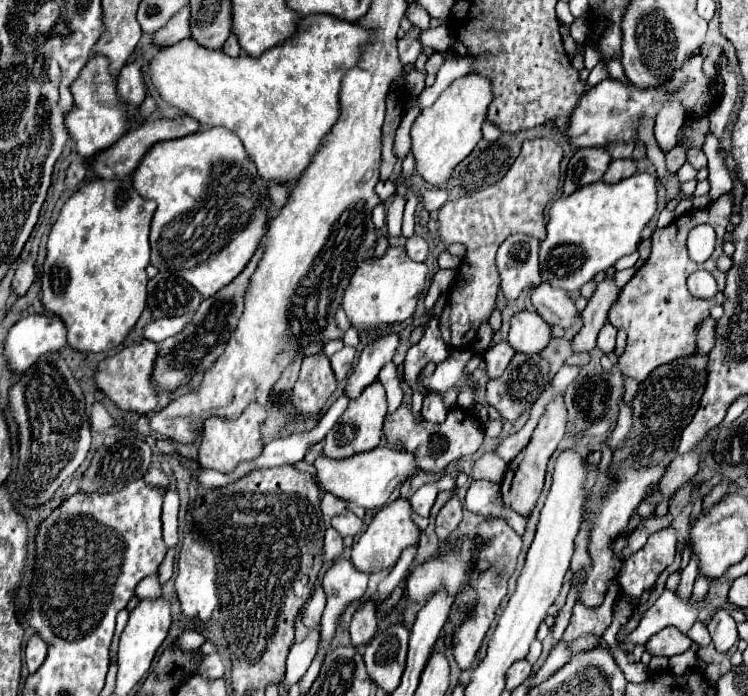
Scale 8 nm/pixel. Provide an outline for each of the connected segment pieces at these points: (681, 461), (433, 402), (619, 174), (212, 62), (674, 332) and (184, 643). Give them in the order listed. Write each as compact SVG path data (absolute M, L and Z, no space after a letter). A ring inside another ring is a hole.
M694 451L686 453L686 455L678 455L670 465L666 475L662 477L660 485L658 485L658 501L656 501L656 517L664 517L668 513L670 501L674 497L674 493L678 491L678 487L682 487L686 481L690 481L698 471L698 455Z
M430 391L424 399L424 405L422 405L422 417L430 423L442 423L446 419L446 409L444 409L444 403L442 403L442 397L440 393L434 393Z
M614 159L604 175L604 181L606 183L618 183L622 179L628 179L632 175L638 173L638 167L636 167L636 161L634 159Z
M308 15L298 21L292 39L264 51L260 57L228 57L224 51L212 51L194 43L194 39L186 39L170 47L162 47L150 59L148 73L156 91L168 105L178 107L204 127L226 127L238 135L266 183L292 183L310 165L324 135L336 123L340 115L338 93L342 75L358 63L362 43L368 39L370 31L354 23L332 15Z
M722 195L718 201L710 203L702 211L688 211L680 219L672 221L664 229L656 229L652 235L652 253L650 259L636 271L636 275L628 281L628 285L620 291L620 297L616 305L610 309L610 321L618 329L626 329L628 341L622 357L618 359L618 365L624 375L630 375L638 381L644 381L656 367L666 365L678 357L690 357L694 353L694 335L698 325L704 317L710 315L712 305L722 305L722 293L726 283L726 273L716 269L716 257L722 255L722 243L726 225L730 223L732 215L732 197ZM696 225L712 225L716 231L718 247L714 255L706 263L694 263L688 257L686 249L686 237ZM706 269L716 277L718 287L722 287L714 299L698 299L690 295L686 279L698 271Z
M184 631L178 637L178 641L174 643L174 647L178 647L182 653L188 653L188 651L196 651L204 641L206 639L200 633L196 633L196 631Z

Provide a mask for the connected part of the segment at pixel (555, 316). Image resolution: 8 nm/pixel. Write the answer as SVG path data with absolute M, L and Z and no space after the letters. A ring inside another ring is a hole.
M548 283L534 287L532 305L550 325L560 325L564 329L572 327L574 317L578 313L574 301L566 295L566 291L554 289Z

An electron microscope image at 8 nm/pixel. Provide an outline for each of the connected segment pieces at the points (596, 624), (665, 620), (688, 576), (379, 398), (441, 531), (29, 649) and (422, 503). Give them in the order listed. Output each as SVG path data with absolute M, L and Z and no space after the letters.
M610 583L606 599L598 609L586 609L582 603L576 603L574 609L572 609L570 625L566 627L562 639L564 641L572 641L572 639L580 637L582 633L594 633L594 635L602 637L604 631L612 623L614 603L616 603L618 595L620 595L620 585L618 583Z
M664 591L660 599L644 613L640 625L624 641L618 643L618 649L630 655L636 649L636 645L646 645L646 641L664 627L676 627L678 631L686 633L698 619L702 607L704 601L700 601L694 607L692 601L682 601L674 597L672 591Z
M692 555L690 565L682 571L682 579L680 579L680 585L678 585L678 591L676 591L678 597L690 597L692 595L696 575L698 575L698 565L696 565L696 557Z
M376 379L374 383L370 383L362 391L362 395L356 401L350 401L348 409L336 421L334 429L330 429L330 433L324 439L326 441L324 453L334 459L334 457L350 457L354 453L376 449L380 445L380 439L382 439L384 417L386 417L386 393L382 389L382 383Z
M452 497L444 507L442 507L436 518L435 532L438 541L446 541L452 529L456 529L462 520L462 504L458 497Z
M32 635L28 639L24 659L26 659L26 667L30 673L36 673L36 669L42 665L42 661L46 659L46 651L48 651L48 645L38 635Z
M444 479L436 481L436 483L422 485L422 487L410 497L410 505L412 505L412 509L414 509L416 513L420 513L422 517L428 517L432 505L434 505L434 501L436 501L436 495L438 495L440 491L444 491L444 489L446 489Z

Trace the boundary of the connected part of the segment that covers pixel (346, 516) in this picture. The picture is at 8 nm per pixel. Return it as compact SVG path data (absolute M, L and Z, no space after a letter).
M344 509L340 515L332 517L332 527L342 535L342 537L356 537L362 529L362 519L356 517L352 511Z

